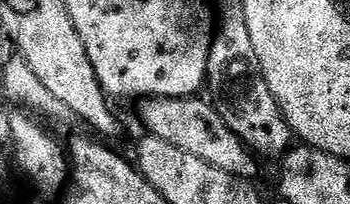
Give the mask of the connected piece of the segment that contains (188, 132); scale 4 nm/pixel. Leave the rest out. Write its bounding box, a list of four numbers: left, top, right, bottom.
[140,96,257,178]

